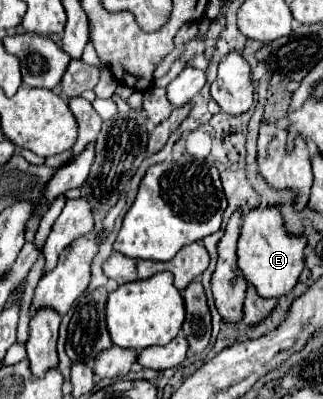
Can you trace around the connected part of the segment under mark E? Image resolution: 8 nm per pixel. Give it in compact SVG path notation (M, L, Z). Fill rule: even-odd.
M255 207L243 217L237 245L239 269L243 271L247 283L251 283L259 291L259 295L281 297L295 287L303 271L305 245L307 239L303 235L291 235L285 229L281 211L277 207Z

